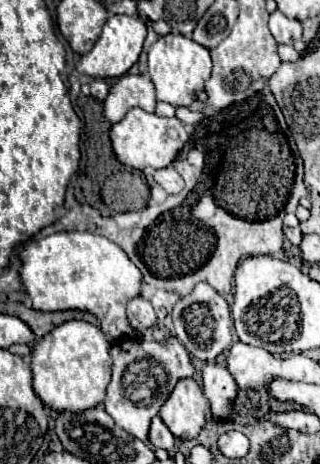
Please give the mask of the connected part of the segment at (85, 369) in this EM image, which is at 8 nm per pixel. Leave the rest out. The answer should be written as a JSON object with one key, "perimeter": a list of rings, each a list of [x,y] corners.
{"perimeter":[[[70,320],[56,326],[32,350],[34,392],[56,412],[84,412],[104,402],[112,378],[110,342],[102,330],[84,320]]]}

